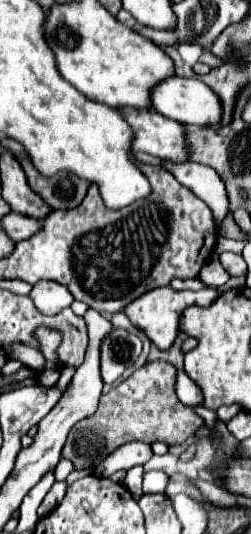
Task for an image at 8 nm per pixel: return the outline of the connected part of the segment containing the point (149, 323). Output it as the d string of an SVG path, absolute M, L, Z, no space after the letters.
M161 287L157 291L149 291L149 293L141 295L141 299L135 299L133 303L129 303L129 307L125 307L125 315L131 319L131 323L137 329L141 329L149 337L149 341L157 349L167 351L179 333L181 311L185 311L191 305L209 307L217 297L219 297L217 289L211 289L211 287L207 287L205 291L173 291L173 287Z

